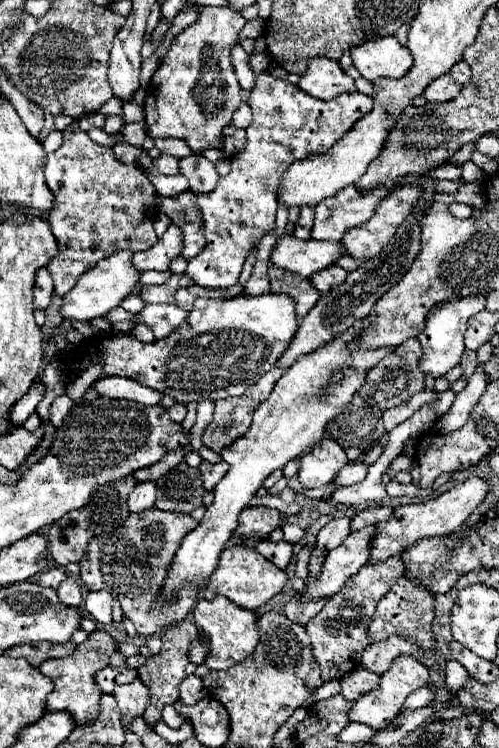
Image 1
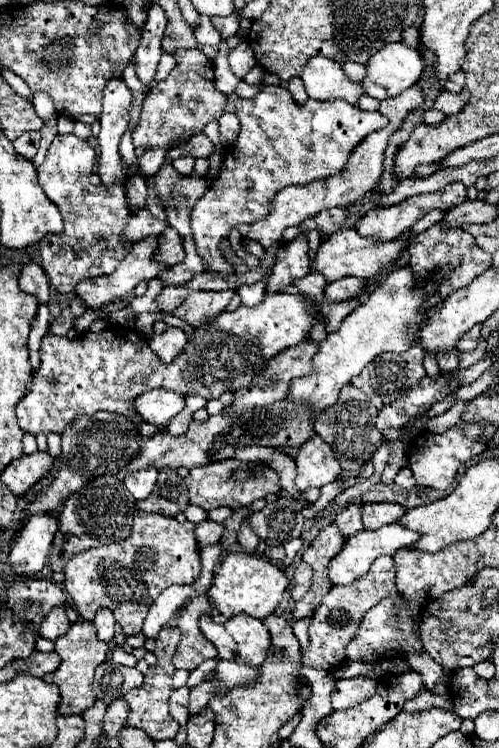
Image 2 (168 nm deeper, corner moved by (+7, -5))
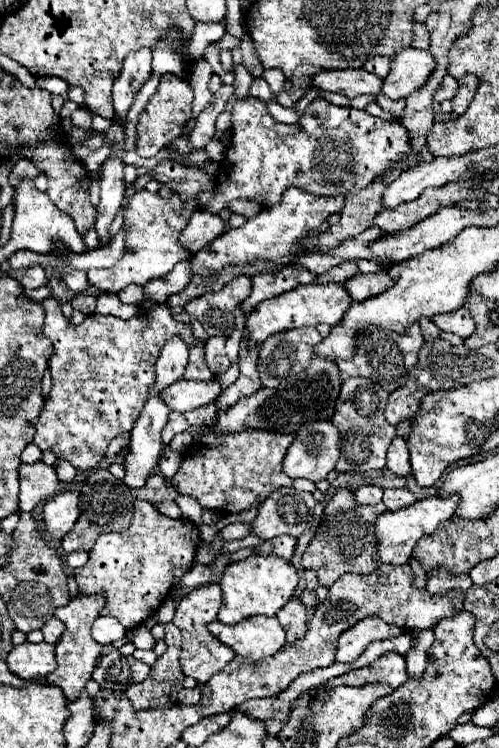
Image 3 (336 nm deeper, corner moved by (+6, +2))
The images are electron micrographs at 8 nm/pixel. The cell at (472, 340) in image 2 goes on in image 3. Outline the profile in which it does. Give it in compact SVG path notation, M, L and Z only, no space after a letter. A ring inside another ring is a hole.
M460 307L458 311L452 311L452 313L444 313L444 315L436 315L432 319L442 331L450 331L450 333L456 333L460 335L462 339L470 337L474 333L474 321L468 313L466 307Z

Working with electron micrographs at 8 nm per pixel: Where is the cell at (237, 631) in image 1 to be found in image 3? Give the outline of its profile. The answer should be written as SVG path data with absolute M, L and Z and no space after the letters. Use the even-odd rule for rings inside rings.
M254 615L240 621L238 625L224 625L220 621L212 621L208 629L216 639L232 647L236 655L250 661L260 661L264 657L276 655L286 645L284 629L276 617Z

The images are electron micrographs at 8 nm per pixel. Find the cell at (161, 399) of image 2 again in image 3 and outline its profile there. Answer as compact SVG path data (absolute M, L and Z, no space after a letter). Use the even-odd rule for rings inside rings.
M180 379L178 383L166 387L162 391L162 399L172 411L192 411L198 407L204 407L208 403L214 403L222 393L222 387L218 379L212 381L186 381Z

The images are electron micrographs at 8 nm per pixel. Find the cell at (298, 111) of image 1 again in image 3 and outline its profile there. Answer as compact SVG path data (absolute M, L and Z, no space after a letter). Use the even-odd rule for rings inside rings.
M254 97L236 101L232 107L232 139L224 153L224 165L220 165L216 175L216 191L212 205L206 209L210 213L220 213L232 199L254 199L262 207L274 205L282 199L288 187L298 187L310 191L316 197L336 197L362 191L370 181L386 175L394 169L394 163L406 159L412 153L408 131L398 123L388 123L366 111L338 107L326 99L318 99L308 105L304 117L296 125L276 123L266 109L266 103Z

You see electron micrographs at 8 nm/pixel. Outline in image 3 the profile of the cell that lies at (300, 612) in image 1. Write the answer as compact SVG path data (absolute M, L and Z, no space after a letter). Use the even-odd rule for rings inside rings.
M336 489L334 497L324 507L320 529L304 551L302 567L320 571L320 585L324 587L332 587L332 583L344 573L368 575L374 571L378 567L378 563L374 563L374 523L382 513L386 513L384 503L362 507L360 503L354 503L354 493L350 489Z

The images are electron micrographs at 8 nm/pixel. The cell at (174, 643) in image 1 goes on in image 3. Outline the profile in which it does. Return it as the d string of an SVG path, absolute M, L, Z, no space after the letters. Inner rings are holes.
M166 625L164 635L168 649L156 659L156 663L150 669L150 675L146 681L138 685L130 685L126 691L126 697L130 699L134 709L156 709L156 707L170 707L174 705L174 695L182 689L184 673L178 663L180 647L182 647L182 635L176 625Z

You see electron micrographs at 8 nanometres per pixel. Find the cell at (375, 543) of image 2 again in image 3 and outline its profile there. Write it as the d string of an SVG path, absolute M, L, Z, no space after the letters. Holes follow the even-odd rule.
M450 495L450 497L426 497L426 499L420 499L416 501L414 505L408 505L406 509L398 509L398 511L386 511L384 515L380 515L376 519L376 537L378 537L378 553L376 553L376 559L380 563L394 563L394 565L406 565L410 555L412 555L412 549L414 549L414 543L418 543L418 539L422 535L430 535L436 531L436 527L450 519L454 515L458 507L458 495Z

